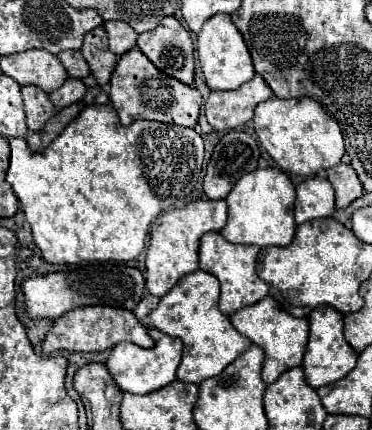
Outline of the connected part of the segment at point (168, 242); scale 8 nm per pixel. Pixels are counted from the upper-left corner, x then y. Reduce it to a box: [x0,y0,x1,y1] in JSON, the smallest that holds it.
[145,199,227,297]

